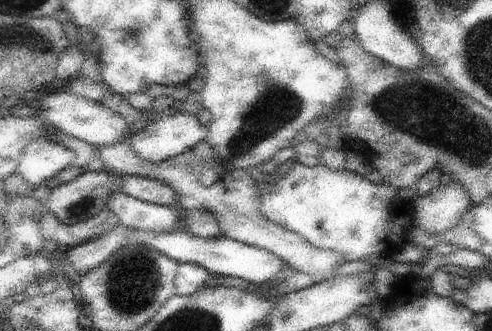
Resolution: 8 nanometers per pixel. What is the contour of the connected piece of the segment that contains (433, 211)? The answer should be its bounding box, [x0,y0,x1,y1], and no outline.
[410,178,473,235]

